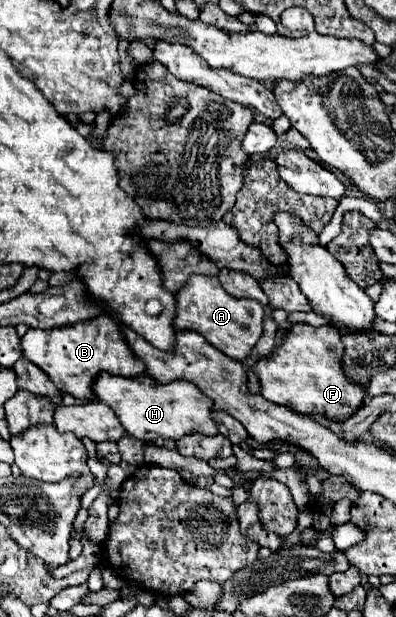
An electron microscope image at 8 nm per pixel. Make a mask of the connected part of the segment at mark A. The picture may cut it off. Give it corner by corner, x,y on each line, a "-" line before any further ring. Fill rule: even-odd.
193,274
177,294
177,318
173,322
177,332
199,332
209,344
233,360
245,360
263,334
263,306
257,300
237,300
223,290
217,278

